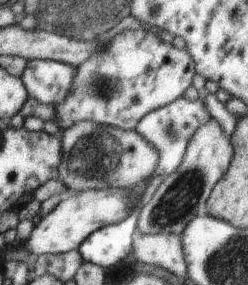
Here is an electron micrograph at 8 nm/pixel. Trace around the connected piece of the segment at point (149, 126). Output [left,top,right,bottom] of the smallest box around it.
[127,96,212,211]

